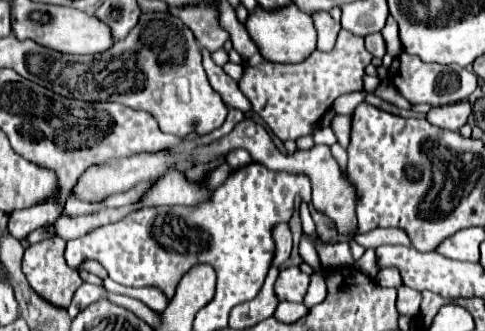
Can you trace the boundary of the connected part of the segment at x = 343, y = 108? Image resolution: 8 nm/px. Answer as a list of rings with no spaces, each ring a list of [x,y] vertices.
[[[356,91],[356,93],[348,93],[348,95],[342,95],[334,101],[332,109],[340,115],[352,115],[356,105],[360,105],[364,101],[364,93],[362,91]]]

